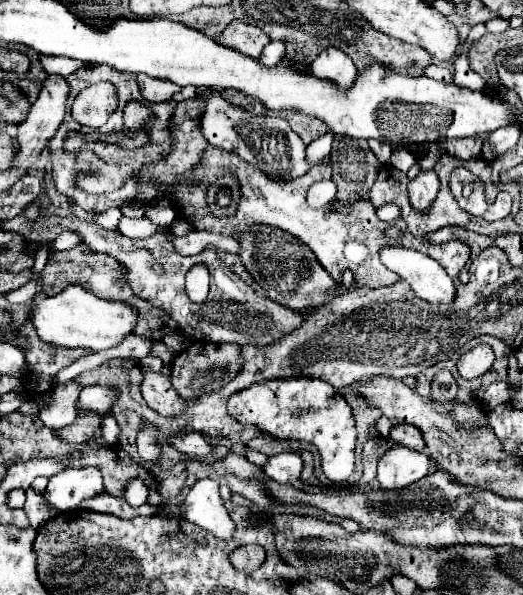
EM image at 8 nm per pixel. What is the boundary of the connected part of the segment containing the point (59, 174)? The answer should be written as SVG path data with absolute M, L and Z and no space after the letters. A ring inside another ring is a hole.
M81 125L76 126L76 128L68 128L68 126L60 126L56 136L50 140L48 148L52 152L52 176L54 176L54 186L56 190L66 196L66 198L74 198L74 154L68 154L64 152L62 148L62 140L64 140L64 135L70 132L70 130L80 130L80 132L88 130L83 129Z

